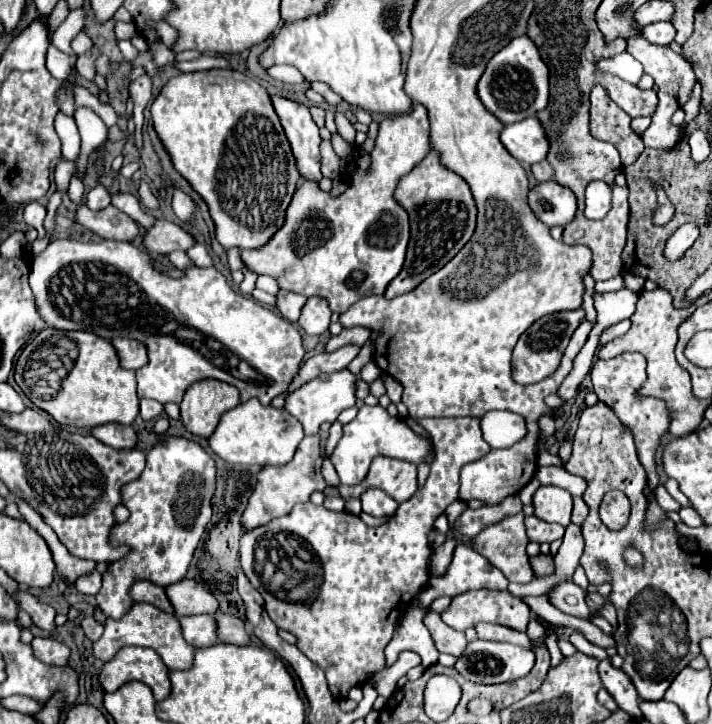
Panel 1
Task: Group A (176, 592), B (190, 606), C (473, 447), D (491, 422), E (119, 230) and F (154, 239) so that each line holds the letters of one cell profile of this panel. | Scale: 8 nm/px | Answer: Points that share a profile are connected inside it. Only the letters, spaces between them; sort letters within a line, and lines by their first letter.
A B
C
D
E
F

